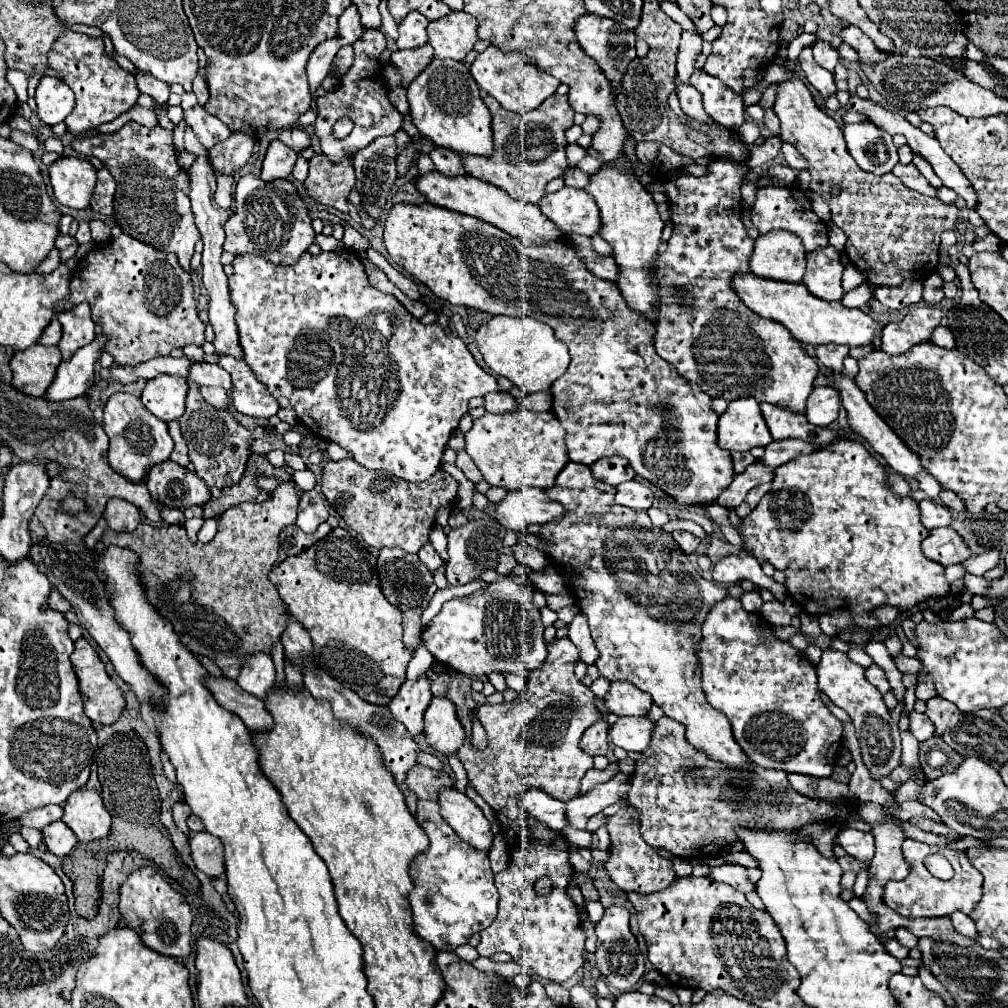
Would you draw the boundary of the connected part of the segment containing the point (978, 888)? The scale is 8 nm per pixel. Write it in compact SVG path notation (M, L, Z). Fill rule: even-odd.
M910 838L910 844L906 840L906 846L912 848L912 864L910 864L910 874L900 880L900 882L888 882L884 888L884 902L896 910L900 916L906 918L934 918L934 916L950 916L954 910L962 910L962 912L972 912L974 906L978 904L980 896L982 896L982 874L970 864L970 860L966 858L966 852L962 850L950 850L944 846L928 846L922 842L916 842ZM930 854L940 854L946 860L950 860L952 868L954 868L954 878L952 880L938 880L934 878L926 866L924 866L924 858Z

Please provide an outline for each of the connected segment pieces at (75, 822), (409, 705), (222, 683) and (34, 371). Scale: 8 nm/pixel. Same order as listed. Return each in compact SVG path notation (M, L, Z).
M76 790L64 802L62 822L76 834L80 842L92 842L108 836L112 816L102 804L102 796L96 790Z
M422 674L418 680L414 682L404 682L400 692L392 698L392 702L388 704L392 716L396 720L400 720L408 732L412 736L416 736L418 732L424 730L424 710L428 708L432 700L432 692L430 692L430 684L428 684L428 676Z
M208 678L206 686L212 690L212 694L216 696L218 704L224 706L226 710L234 712L236 716L240 716L244 720L244 724L248 728L252 728L252 732L270 732L274 726L272 714L268 712L266 704L244 692L236 680L226 680L226 678Z
M34 344L26 350L20 350L12 358L12 386L28 396L44 398L46 390L56 378L56 370L62 362L62 354L58 346L42 346Z

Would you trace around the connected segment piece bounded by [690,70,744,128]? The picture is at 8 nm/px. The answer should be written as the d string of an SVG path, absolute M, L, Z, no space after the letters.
M696 70L690 84L700 90L706 112L724 128L740 128L744 124L744 104L740 94L732 92L716 76L708 76L704 70Z

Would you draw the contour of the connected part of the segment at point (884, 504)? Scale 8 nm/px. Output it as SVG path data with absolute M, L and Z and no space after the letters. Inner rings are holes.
M838 438L832 444L810 452L808 456L796 456L792 464L782 464L776 468L772 492L768 492L768 498L760 500L754 512L742 520L740 534L746 550L750 550L760 562L770 562L774 568L786 574L786 590L804 612L826 614L838 606L854 610L856 628L848 628L840 636L856 646L870 640L868 630L880 626L876 618L868 616L870 610L882 604L910 610L914 604L930 596L938 598L950 592L944 578L944 568L928 560L920 550L920 542L928 536L928 530L920 522L918 502L910 496L896 496L886 482L880 460L872 456L864 444L854 440Z

